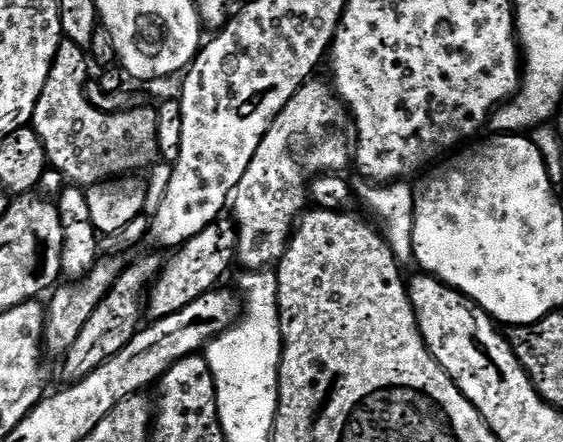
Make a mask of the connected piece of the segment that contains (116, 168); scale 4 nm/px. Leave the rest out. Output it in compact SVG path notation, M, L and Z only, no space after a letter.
M48 81L48 83L49 93L41 93L35 103L31 127L43 143L46 162L52 168L54 165L66 177L65 181L70 186L88 187L120 179L126 175L136 174L138 172L136 169L145 169L153 160L158 160L157 110L153 107L150 109L130 107L117 112L105 113L91 104L81 105L81 109L77 109L77 121L81 121L81 125L77 125L77 141L73 141L73 149L69 149L69 117L65 117L65 113L69 113L69 85L61 89L61 81L57 81L57 85L53 85L53 81Z

